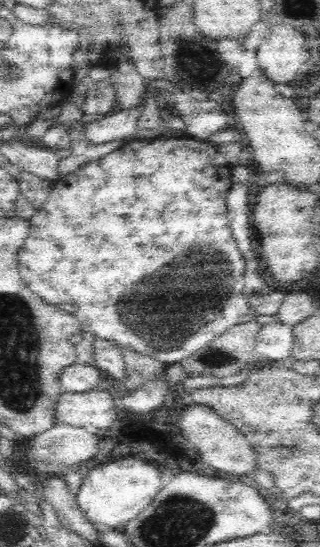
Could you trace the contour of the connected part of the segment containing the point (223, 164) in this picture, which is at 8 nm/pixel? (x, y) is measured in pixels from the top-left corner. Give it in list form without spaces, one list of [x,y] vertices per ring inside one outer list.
[[[139,136],[138,139],[126,142],[117,151],[84,165],[74,174],[61,175],[53,183],[43,208],[36,210],[35,215],[29,220],[29,235],[18,253],[18,272],[21,273],[23,283],[27,283],[27,287],[35,295],[39,295],[45,303],[51,303],[74,315],[84,333],[91,333],[97,339],[115,343],[122,350],[128,347],[135,353],[153,357],[166,365],[187,359],[196,351],[207,347],[230,327],[253,320],[253,317],[257,316],[257,313],[249,307],[247,297],[243,295],[243,271],[246,263],[227,221],[226,193],[233,182],[230,179],[230,168],[231,165],[227,163],[223,154],[219,153],[217,146],[207,140],[188,136],[179,138],[160,136],[157,139],[143,139]]]

